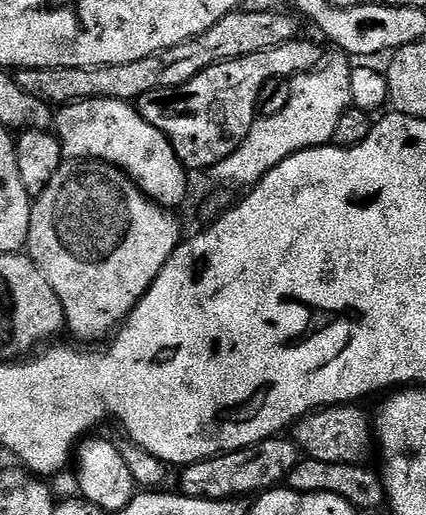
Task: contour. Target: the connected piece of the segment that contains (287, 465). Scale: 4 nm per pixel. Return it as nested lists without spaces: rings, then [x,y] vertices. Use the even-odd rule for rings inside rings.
[[[290,437],[265,439],[239,451],[226,451],[204,461],[185,464],[178,483],[181,494],[193,499],[242,499],[257,496],[264,491],[273,491],[289,480],[292,469],[296,469],[300,458],[297,443]]]

